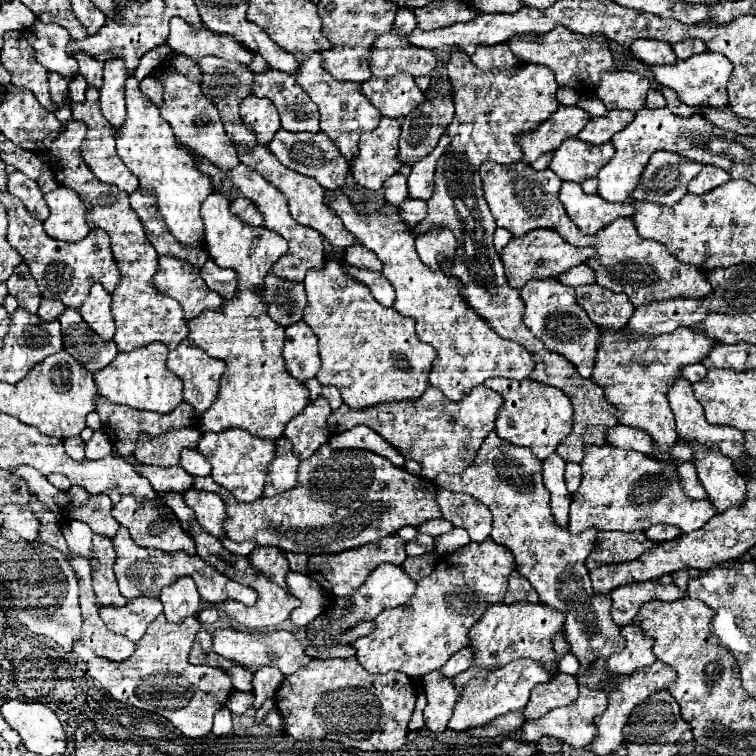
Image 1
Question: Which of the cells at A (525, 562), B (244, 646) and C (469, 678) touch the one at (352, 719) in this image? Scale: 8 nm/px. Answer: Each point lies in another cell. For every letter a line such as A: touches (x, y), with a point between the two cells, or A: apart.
A: apart
B: touches (299, 668)
C: apart

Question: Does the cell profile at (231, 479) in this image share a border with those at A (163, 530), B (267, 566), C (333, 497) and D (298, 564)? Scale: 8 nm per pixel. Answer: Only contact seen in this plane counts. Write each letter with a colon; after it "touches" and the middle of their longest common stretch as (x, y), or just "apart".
A: apart
B: apart
C: touches (231, 492)
D: apart

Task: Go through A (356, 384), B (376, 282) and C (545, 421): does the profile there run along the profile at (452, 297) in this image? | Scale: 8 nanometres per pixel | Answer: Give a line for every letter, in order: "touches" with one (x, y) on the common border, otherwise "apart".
A: touches (420, 339)
B: touches (391, 285)
C: touches (504, 377)

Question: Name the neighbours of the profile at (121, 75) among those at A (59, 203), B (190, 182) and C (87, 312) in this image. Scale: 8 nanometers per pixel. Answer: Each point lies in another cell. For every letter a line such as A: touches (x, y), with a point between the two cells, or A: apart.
A: apart
B: touches (124, 102)
C: apart

